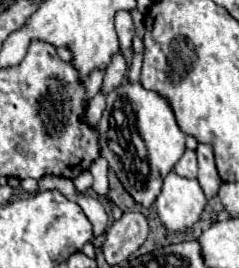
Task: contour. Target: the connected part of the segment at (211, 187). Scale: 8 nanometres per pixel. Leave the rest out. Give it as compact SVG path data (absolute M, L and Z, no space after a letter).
M199 144L197 146L197 160L199 160L199 174L197 174L197 180L203 188L203 192L207 194L207 198L215 196L219 186L221 186L221 178L217 174L217 168L215 168L215 154L213 154L213 148L209 144Z

